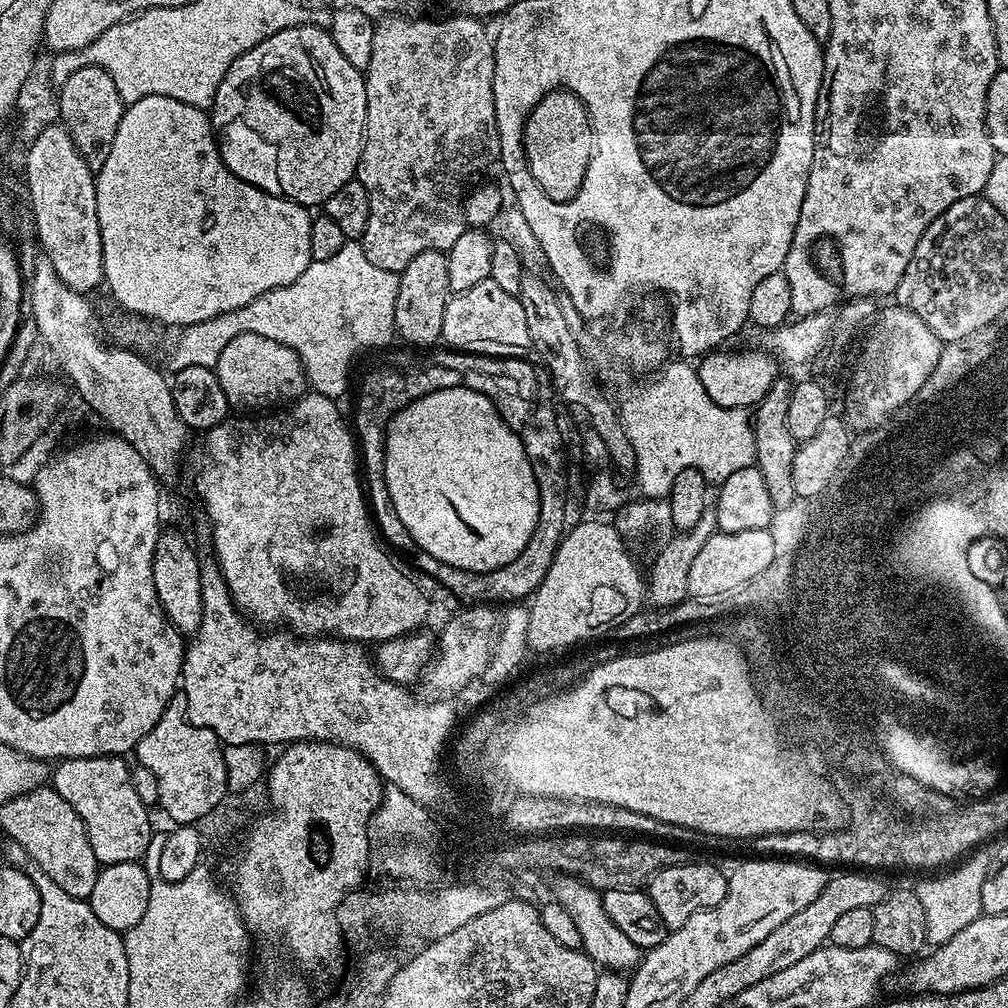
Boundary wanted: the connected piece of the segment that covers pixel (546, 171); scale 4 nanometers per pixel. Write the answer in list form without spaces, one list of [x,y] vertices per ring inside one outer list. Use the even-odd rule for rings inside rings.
[[[568,89],[548,92],[528,116],[524,127],[527,164],[534,180],[551,201],[567,202],[577,196],[594,147],[595,135],[588,108]]]

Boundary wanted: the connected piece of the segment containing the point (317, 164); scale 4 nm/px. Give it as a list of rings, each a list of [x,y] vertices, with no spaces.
[[[299,24],[286,30],[278,30],[278,34],[270,34],[258,46],[246,50],[226,70],[226,78],[218,86],[210,105],[210,119],[212,131],[216,133],[216,145],[220,148],[220,157],[225,166],[238,178],[250,182],[256,188],[268,192],[271,196],[284,196],[296,204],[305,206],[323,206],[330,194],[335,194],[346,182],[356,176],[356,167],[362,158],[364,145],[364,127],[366,126],[366,86],[364,72],[352,65],[334,46],[334,38],[328,28],[319,28],[317,25]]]

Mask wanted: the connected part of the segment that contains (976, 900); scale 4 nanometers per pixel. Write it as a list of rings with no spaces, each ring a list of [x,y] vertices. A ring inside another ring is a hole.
[[[984,850],[973,851],[967,858],[961,859],[947,870],[925,875],[928,876],[925,880],[914,885],[918,902],[922,902],[922,910],[926,914],[926,938],[929,945],[950,942],[950,938],[954,938],[958,930],[970,926],[970,922],[977,920],[984,912],[982,882],[986,882],[990,856],[987,851],[982,851]]]

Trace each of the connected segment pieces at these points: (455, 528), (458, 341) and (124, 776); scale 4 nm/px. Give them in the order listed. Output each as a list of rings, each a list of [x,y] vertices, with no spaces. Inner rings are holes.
[[[466,387],[438,390],[434,394],[426,394],[426,398],[418,398],[400,409],[388,421],[385,431],[385,474],[386,486],[390,490],[390,502],[394,502],[394,510],[398,518],[402,518],[402,526],[406,526],[411,543],[417,549],[434,558],[438,562],[446,562],[446,566],[454,566],[458,570],[471,572],[489,572],[506,566],[506,562],[514,562],[522,550],[526,550],[526,542],[530,542],[530,534],[534,534],[534,526],[538,522],[540,495],[534,482],[534,470],[526,458],[524,445],[520,443],[517,433],[500,417],[500,413],[492,405],[491,400],[479,392]]]
[[[483,280],[478,282],[478,286],[470,286],[470,290],[449,295],[446,314],[442,314],[442,334],[440,340],[452,350],[476,350],[479,344],[497,344],[500,350],[516,350],[512,348],[532,348],[530,329],[526,323],[526,310],[522,310],[522,302],[519,296],[506,294],[506,290],[501,290],[498,282],[493,280]]]
[[[91,756],[90,758],[74,758],[73,760],[59,761],[51,769],[50,784],[55,788],[70,806],[74,806],[74,814],[82,818],[86,826],[86,834],[90,838],[90,850],[94,850],[96,863],[117,864],[118,862],[140,862],[145,858],[148,847],[152,844],[152,820],[148,817],[149,805],[138,798],[132,781],[132,768],[127,764],[124,756]]]

